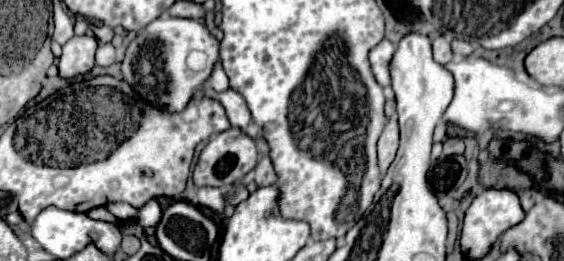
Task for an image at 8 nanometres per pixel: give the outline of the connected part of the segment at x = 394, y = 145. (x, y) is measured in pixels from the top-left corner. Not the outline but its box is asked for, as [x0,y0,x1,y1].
[378,120,400,174]

